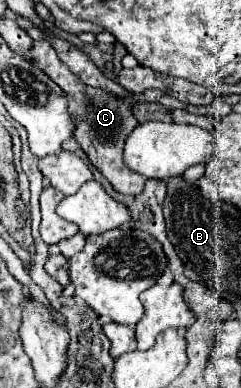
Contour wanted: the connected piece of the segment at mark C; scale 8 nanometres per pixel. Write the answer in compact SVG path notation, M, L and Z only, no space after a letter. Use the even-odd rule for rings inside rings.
M33 40L31 50L27 50L25 58L29 62L33 62L35 66L39 66L67 96L69 104L67 110L73 116L75 122L75 130L73 130L73 138L79 142L81 150L87 154L89 162L111 182L111 186L121 192L121 194L129 194L129 196L137 196L143 192L145 186L145 178L139 178L139 174L131 174L123 162L123 144L127 140L127 136L133 132L133 128L137 126L137 120L133 116L133 106L137 102L157 102L163 104L167 110L187 110L193 114L213 114L211 106L191 106L191 104L183 104L171 96L167 96L161 90L147 90L143 94L131 94L129 98L117 98L101 88L93 88L83 84L75 74L71 74L71 70L59 60L59 56L55 54L55 50L51 48L49 42L45 40Z

